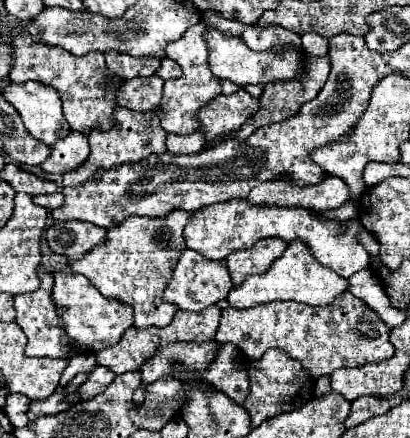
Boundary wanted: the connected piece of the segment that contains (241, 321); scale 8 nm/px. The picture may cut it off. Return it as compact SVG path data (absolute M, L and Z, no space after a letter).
M342 293L334 303L324 307L310 307L296 301L272 301L242 311L228 307L222 311L216 341L234 343L248 359L258 359L268 349L278 347L298 359L310 377L318 379L342 367L360 367L390 359L394 347L388 341L388 333L390 329L362 299Z

